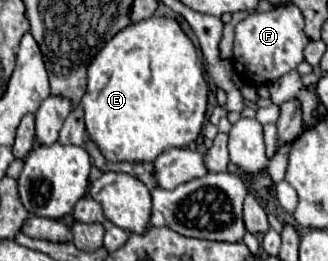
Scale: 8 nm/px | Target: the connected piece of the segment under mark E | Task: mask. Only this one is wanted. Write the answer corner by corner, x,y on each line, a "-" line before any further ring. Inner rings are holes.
150,17
144,19
140,23
132,23
126,29
122,29
120,33
116,33
102,49
100,53
94,57
94,61
88,67
88,89
82,97
82,109
86,113
86,131
88,137
98,145
98,149
102,151
102,155
116,163
116,161
154,161
160,153
172,149
172,147
188,147
190,143
196,141
202,130
202,123
206,119
206,110
208,105
209,88
204,78
204,63
198,59
196,47
192,45
192,41
186,37
186,33
180,29
180,25
174,19
168,17

